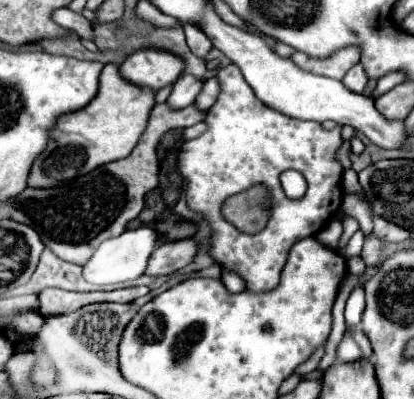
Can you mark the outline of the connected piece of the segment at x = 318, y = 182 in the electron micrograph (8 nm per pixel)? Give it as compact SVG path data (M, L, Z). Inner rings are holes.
M235 64L219 68L215 78L219 80L221 92L219 92L215 106L211 106L207 110L207 118L205 118L207 130L199 138L189 140L181 146L181 152L177 156L177 168L187 184L187 190L185 190L187 206L195 214L199 214L203 220L207 220L207 224L211 226L209 256L213 258L213 262L219 264L223 270L231 270L231 272L239 274L245 280L245 286L249 292L267 292L267 290L279 286L279 264L285 262L285 260L281 260L281 254L287 254L289 248L297 240L305 238L305 234L319 234L319 230L323 230L327 220L333 218L337 214L337 210L341 208L341 202L343 202L341 174L343 174L343 170L333 158L337 148L341 146L341 134L339 134L341 126L337 126L333 130L325 130L319 122L295 120L295 118L283 116L281 112L265 106L253 94L251 86L245 82L243 74L239 72L239 68ZM289 168L301 172L307 180L307 192L299 200L287 198L279 184L279 174ZM257 184L263 184L269 192L269 202L271 202L269 220L261 232L243 234L235 226L231 226L229 222L223 220L221 204L227 196L245 192Z

